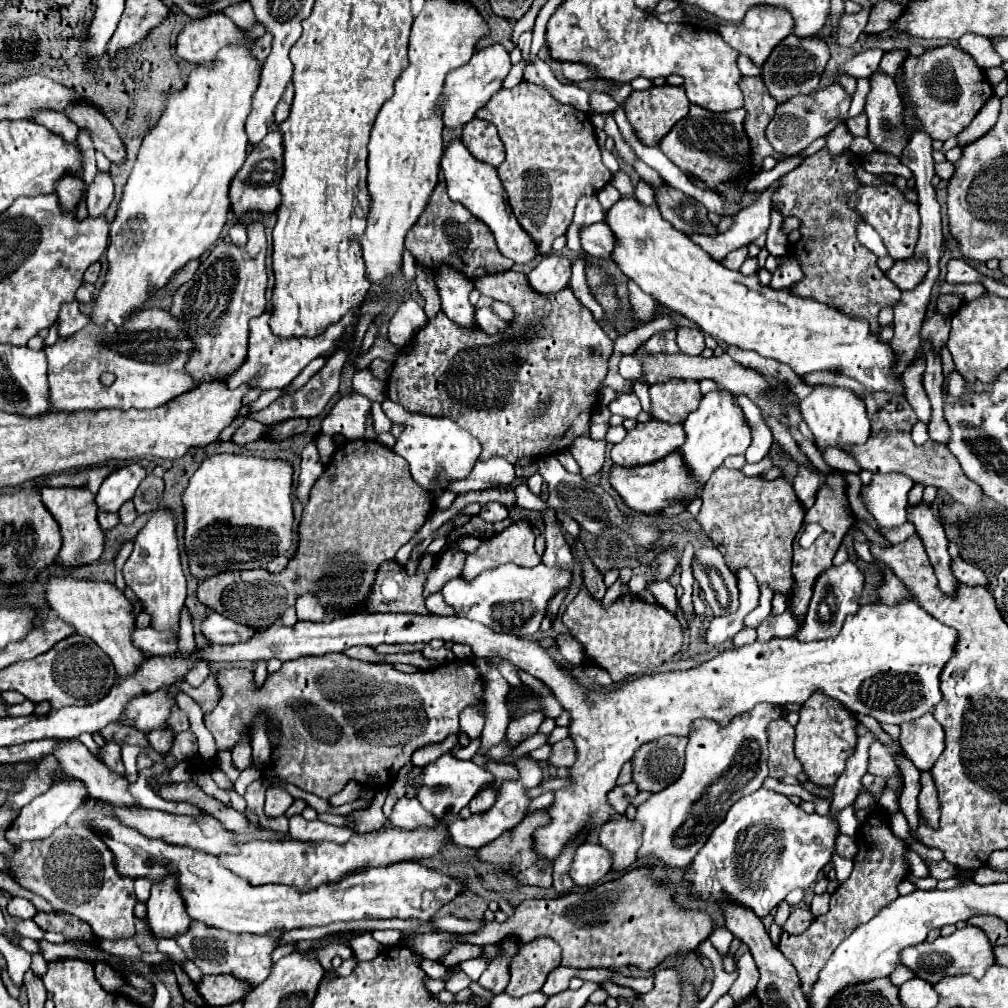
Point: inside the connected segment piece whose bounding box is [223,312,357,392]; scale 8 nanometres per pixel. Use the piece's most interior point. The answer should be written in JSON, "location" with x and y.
{"location":[280,360]}

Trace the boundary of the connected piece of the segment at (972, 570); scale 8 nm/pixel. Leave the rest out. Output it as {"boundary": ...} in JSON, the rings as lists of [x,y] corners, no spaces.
{"boundary":[[[959,556],[951,558],[951,568],[953,568],[953,574],[957,576],[959,582],[969,584],[969,586],[987,586],[985,574],[979,568],[965,562],[963,558],[959,558]]]}

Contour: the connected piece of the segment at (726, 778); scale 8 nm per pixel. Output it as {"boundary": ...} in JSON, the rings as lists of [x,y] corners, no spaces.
{"boundary":[[[757,704],[751,712],[743,716],[735,716],[727,726],[715,724],[711,720],[699,720],[695,724],[695,730],[689,734],[687,744],[687,758],[685,758],[685,770],[677,782],[667,786],[663,792],[653,794],[649,800],[645,800],[641,806],[637,806],[635,822],[641,824],[641,848],[637,850],[637,858],[657,858],[665,868],[679,870],[687,868],[691,864],[695,852],[705,844],[707,836],[717,828],[717,824],[725,818],[727,810],[741,800],[743,796],[759,790],[763,786],[763,780],[767,778],[767,724],[775,718],[783,716],[781,706],[769,706],[769,704]]]}

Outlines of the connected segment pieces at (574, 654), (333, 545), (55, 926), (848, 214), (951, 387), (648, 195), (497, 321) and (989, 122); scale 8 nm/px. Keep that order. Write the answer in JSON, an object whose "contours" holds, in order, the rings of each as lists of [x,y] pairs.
{"contours":[[[[561,634],[556,637],[560,654],[574,665],[582,664],[583,648],[582,645],[571,635]]],[[[353,440],[333,454],[331,464],[315,482],[309,502],[303,508],[297,554],[291,558],[285,570],[279,574],[271,574],[263,568],[247,572],[223,572],[219,576],[203,580],[199,584],[197,596],[207,608],[215,610],[217,614],[227,616],[229,620],[235,620],[239,624],[257,628],[279,622],[283,612],[289,606],[295,606],[297,598],[303,594],[319,596],[319,604],[325,610],[327,606],[335,606],[337,610],[343,608],[349,612],[355,612],[355,608],[361,610],[371,594],[379,566],[395,558],[395,552],[413,538],[413,534],[425,524],[427,516],[429,514],[423,512],[423,492],[419,492],[419,486],[415,486],[415,482],[411,480],[411,474],[407,472],[407,462],[375,440]]],[[[37,912],[33,922],[45,930],[45,932],[61,932],[69,938],[73,936],[83,936],[87,940],[91,940],[97,946],[97,940],[93,938],[93,930],[89,928],[89,924],[83,924],[79,918],[73,918],[71,914],[47,914],[47,912]]],[[[823,148],[779,180],[771,202],[783,216],[795,216],[801,222],[801,238],[791,244],[789,254],[799,260],[803,278],[791,286],[791,294],[823,302],[851,318],[867,320],[871,332],[877,334],[881,328],[877,320],[879,310],[885,306],[893,308],[901,298],[901,290],[879,270],[877,256],[857,240],[857,224],[863,218],[847,204],[847,194],[861,186],[855,176],[855,170],[861,166],[863,158],[857,154],[841,152],[831,156]]],[[[954,370],[949,376],[947,381],[947,392],[950,400],[958,402],[964,392],[965,381],[962,376]]],[[[643,180],[637,184],[637,190],[635,190],[635,198],[637,198],[639,202],[647,204],[647,206],[655,204],[655,200],[653,200],[653,188],[651,188],[647,182],[643,182]]],[[[493,308],[475,310],[475,318],[477,318],[481,330],[487,332],[487,334],[499,334],[499,332],[503,332],[503,330],[509,326],[509,322],[501,320],[501,318],[493,312]]],[[[991,96],[991,100],[987,100],[987,104],[979,110],[975,120],[959,134],[959,146],[969,144],[971,140],[977,140],[979,136],[983,136],[995,124],[997,116],[999,116],[999,98]]]]}

